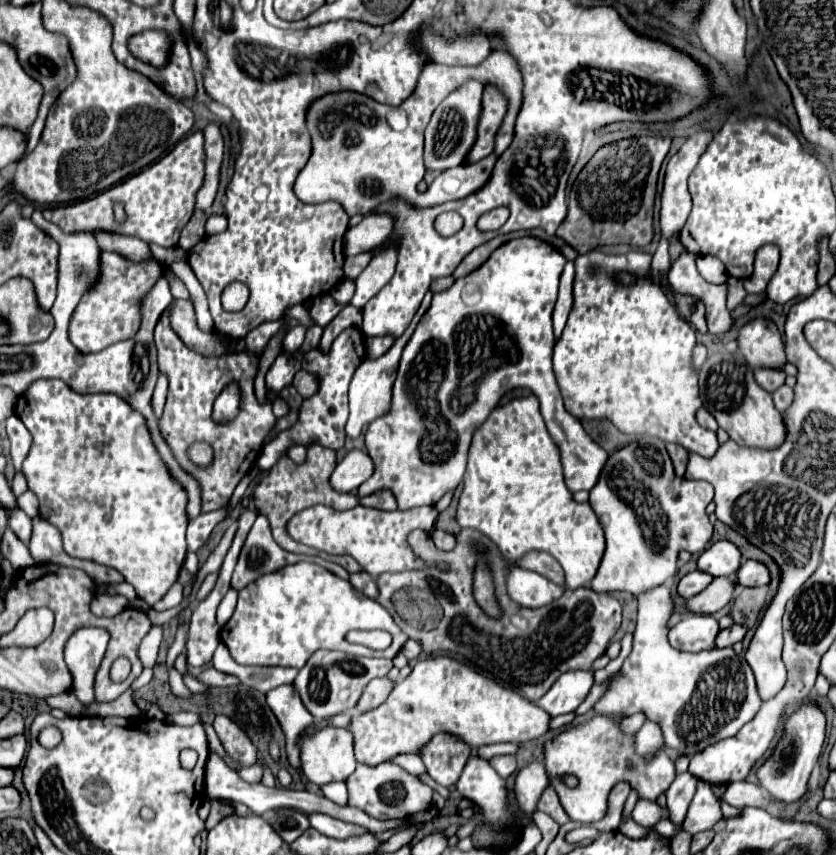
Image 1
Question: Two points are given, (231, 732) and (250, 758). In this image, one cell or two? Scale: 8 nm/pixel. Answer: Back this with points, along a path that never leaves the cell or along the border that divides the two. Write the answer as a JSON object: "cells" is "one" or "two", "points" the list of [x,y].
{"cells":"one","points":[[250,753]]}

